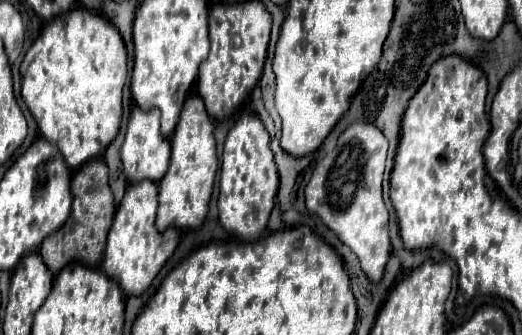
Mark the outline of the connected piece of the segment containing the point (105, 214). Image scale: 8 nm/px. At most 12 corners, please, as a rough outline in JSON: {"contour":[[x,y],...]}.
{"contour":[[103,157],[73,173],[69,221],[41,243],[51,273],[95,267],[115,213]]}

